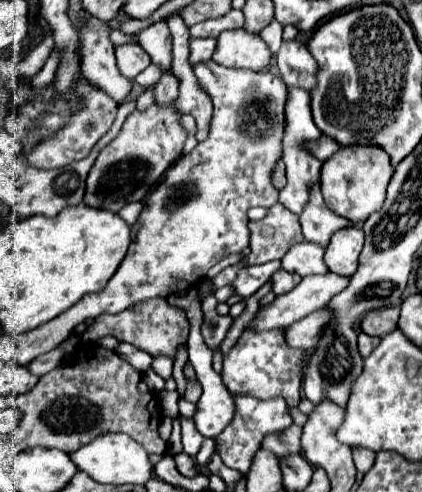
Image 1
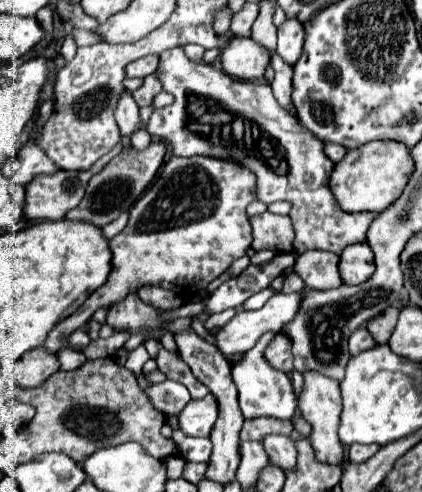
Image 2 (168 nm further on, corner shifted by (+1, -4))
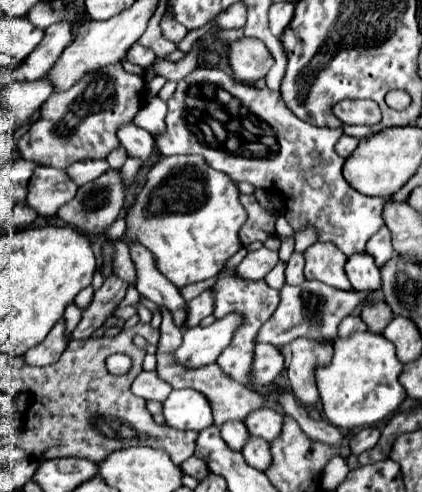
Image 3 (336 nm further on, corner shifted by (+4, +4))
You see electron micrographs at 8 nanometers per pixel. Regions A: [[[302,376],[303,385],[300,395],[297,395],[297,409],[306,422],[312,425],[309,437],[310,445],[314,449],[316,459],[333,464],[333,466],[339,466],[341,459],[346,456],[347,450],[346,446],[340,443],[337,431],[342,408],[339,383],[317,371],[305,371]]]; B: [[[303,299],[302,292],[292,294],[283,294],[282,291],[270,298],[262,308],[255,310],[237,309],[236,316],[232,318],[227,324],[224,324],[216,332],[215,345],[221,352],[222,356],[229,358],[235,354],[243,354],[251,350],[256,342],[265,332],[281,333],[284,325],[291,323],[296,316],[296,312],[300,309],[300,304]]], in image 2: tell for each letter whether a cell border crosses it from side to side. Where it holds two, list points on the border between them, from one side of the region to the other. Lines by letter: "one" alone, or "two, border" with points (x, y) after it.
A: one
B: one

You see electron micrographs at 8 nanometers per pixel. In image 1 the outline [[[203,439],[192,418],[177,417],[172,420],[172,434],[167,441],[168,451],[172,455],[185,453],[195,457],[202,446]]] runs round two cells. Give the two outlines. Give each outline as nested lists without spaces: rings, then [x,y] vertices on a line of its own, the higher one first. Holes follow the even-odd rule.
[[[180,417],[172,420],[172,434],[168,443],[168,451],[172,455],[184,453],[184,448],[182,447],[182,430],[180,426]]]
[[[180,417],[182,430],[182,447],[185,455],[195,457],[203,442],[203,435],[197,430],[194,420],[188,417]]]

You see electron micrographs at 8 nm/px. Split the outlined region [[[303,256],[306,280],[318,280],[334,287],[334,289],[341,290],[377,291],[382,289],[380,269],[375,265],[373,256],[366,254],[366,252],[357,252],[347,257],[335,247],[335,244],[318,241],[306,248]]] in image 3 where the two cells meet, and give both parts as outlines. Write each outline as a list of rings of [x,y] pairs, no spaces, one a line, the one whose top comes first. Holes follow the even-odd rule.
[[[316,242],[303,253],[306,280],[318,280],[334,289],[352,290],[344,272],[347,256],[335,244]]]
[[[357,252],[347,257],[344,272],[352,289],[358,291],[380,290],[380,269],[375,265],[373,256],[366,252]]]

